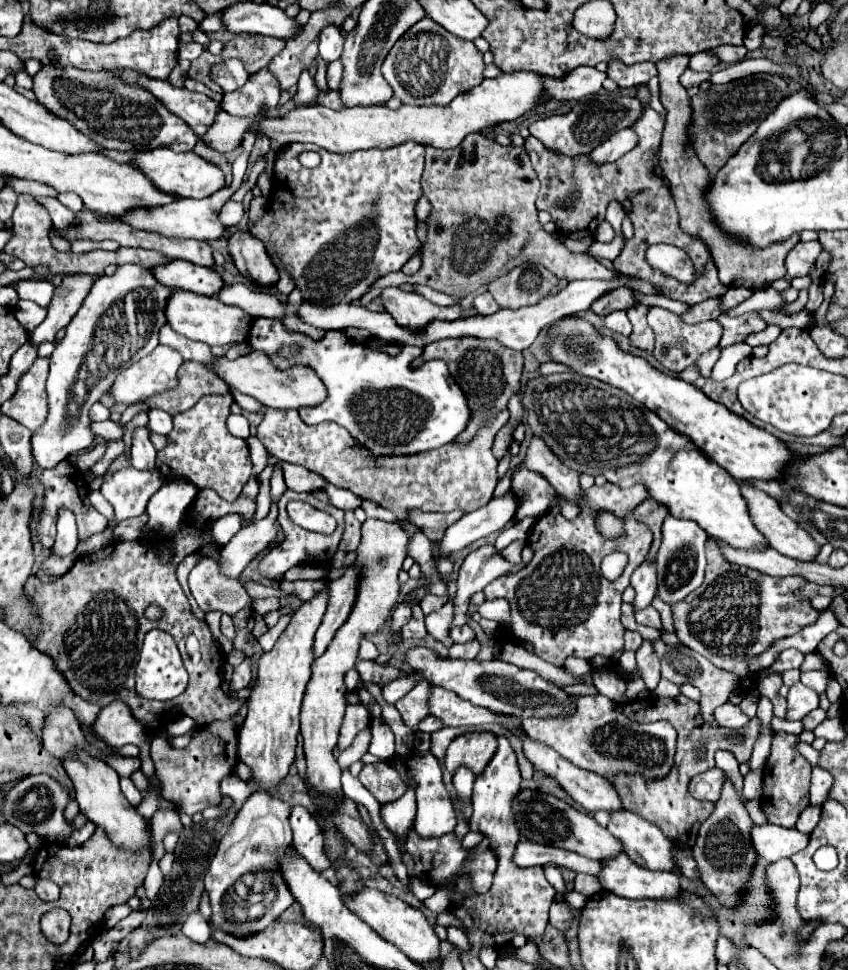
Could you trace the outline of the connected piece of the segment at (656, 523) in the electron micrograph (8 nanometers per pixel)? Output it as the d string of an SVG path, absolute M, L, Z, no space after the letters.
M646 499L644 503L640 503L640 507L636 507L636 521L642 521L644 525L648 525L654 538L645 560L654 559L658 552L662 539L662 521L666 515L668 515L666 507L658 505L652 499Z

